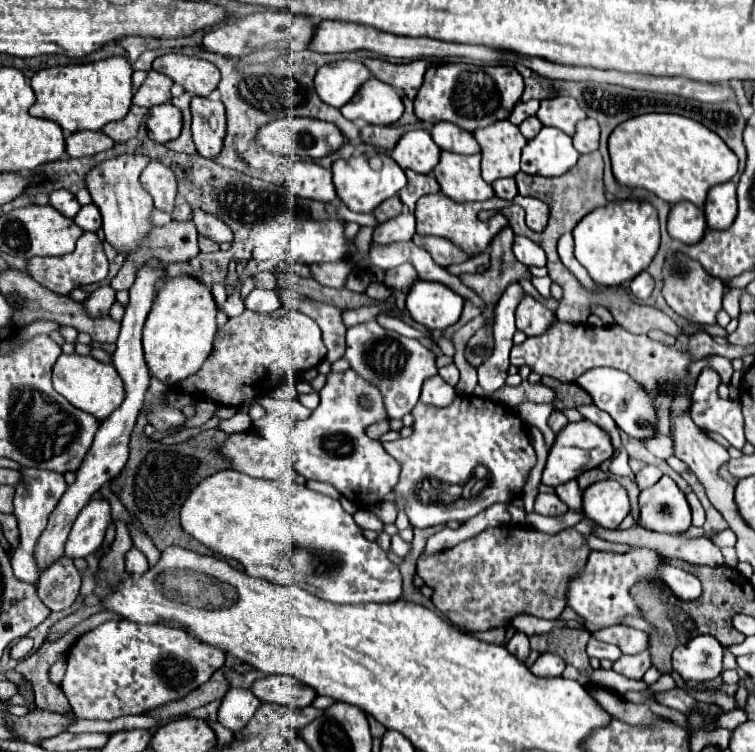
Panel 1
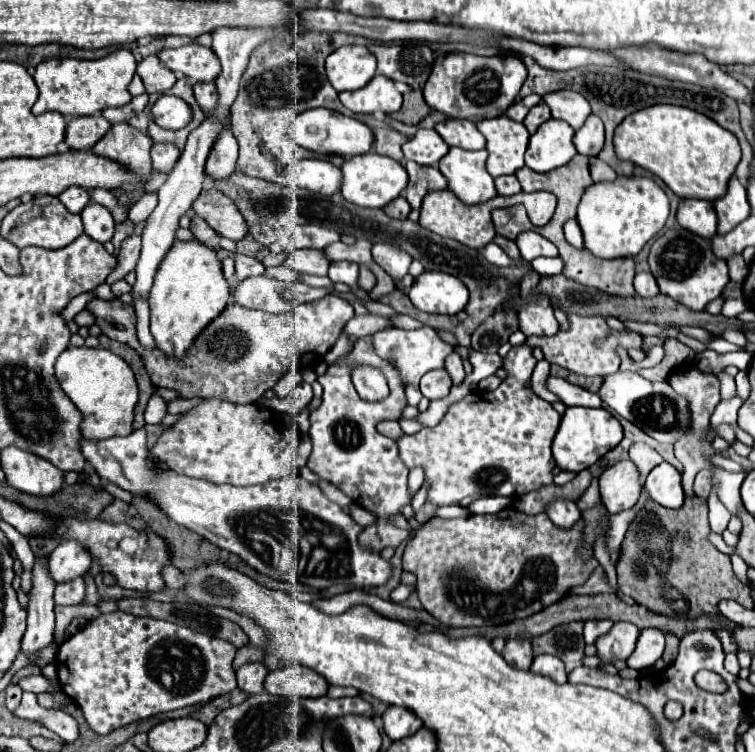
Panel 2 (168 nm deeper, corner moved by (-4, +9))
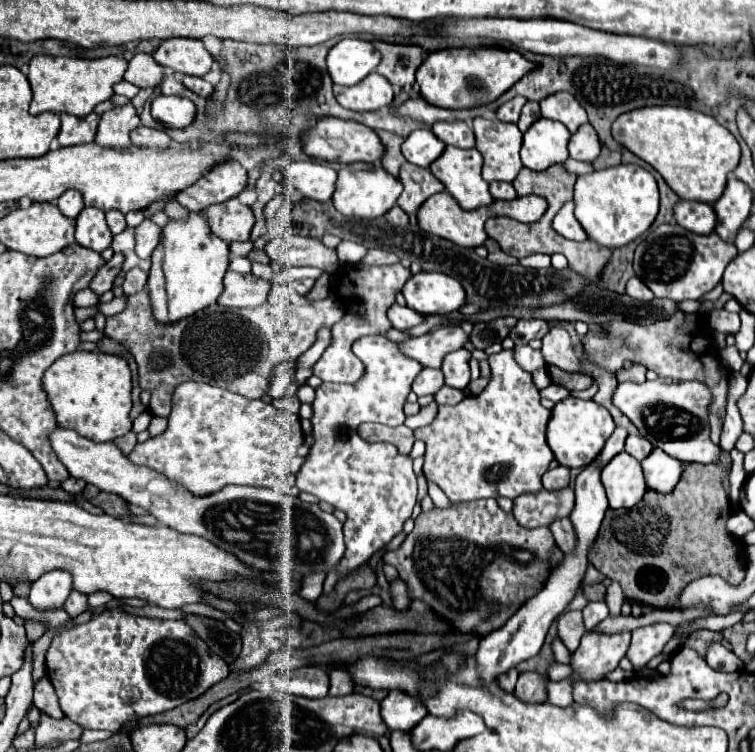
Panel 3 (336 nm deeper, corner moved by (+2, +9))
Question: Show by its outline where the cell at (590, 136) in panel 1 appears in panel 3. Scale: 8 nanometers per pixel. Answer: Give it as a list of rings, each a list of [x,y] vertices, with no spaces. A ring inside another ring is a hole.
[[[583,124],[569,140],[569,156],[583,162],[593,162],[599,156],[599,138],[591,124]]]

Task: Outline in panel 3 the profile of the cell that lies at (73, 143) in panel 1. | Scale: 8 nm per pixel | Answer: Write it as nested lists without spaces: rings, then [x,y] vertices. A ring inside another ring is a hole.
[[[95,112],[79,118],[71,114],[61,114],[61,130],[59,130],[59,144],[73,146],[83,142],[93,142],[99,126],[99,116]]]

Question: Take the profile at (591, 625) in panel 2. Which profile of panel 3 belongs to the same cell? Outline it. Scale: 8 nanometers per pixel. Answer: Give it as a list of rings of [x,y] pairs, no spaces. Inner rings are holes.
[[[589,602],[585,608],[583,608],[583,626],[585,630],[593,630],[605,616],[609,616],[609,612],[605,614],[605,604],[599,604],[599,602]]]

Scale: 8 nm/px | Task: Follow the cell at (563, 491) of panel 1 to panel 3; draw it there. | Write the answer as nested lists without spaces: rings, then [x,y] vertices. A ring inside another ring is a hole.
[[[557,466],[553,470],[547,470],[543,476],[543,488],[545,490],[561,490],[569,484],[569,468]]]

